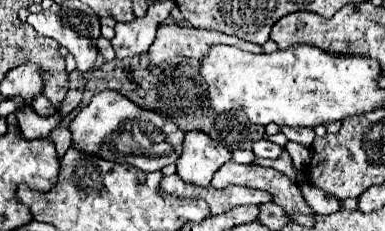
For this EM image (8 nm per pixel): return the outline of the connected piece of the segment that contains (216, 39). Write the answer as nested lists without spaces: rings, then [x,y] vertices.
[[[159,25],[157,29],[157,39],[147,51],[147,57],[159,65],[167,59],[175,57],[191,57],[191,59],[201,59],[211,45],[215,43],[225,43],[225,45],[235,45],[243,51],[251,53],[261,53],[261,47],[241,41],[239,37],[217,33],[211,29],[193,29],[193,27],[181,27],[181,25]]]

